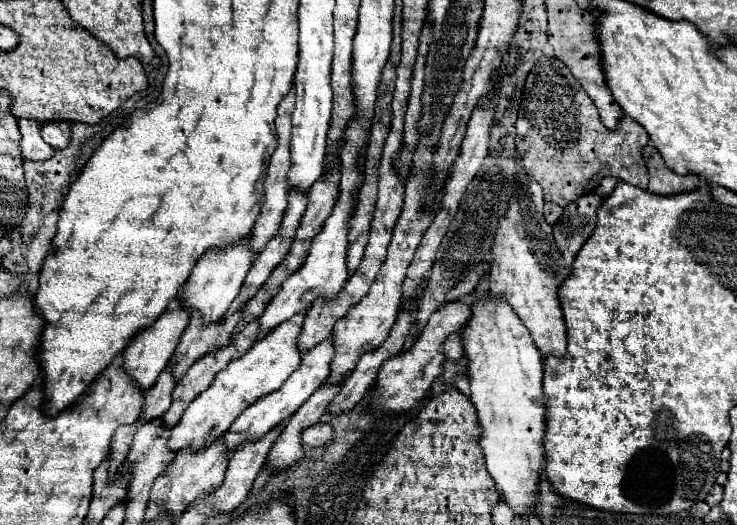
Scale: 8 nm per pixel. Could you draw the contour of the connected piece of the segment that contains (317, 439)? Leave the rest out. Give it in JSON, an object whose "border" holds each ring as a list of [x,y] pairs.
{"border":[[[316,423],[316,425],[312,425],[312,427],[308,427],[306,431],[304,431],[304,435],[302,435],[302,439],[304,439],[304,443],[306,445],[310,445],[310,447],[326,447],[328,443],[332,443],[332,439],[334,439],[334,431],[332,431],[332,425],[328,423]]]}

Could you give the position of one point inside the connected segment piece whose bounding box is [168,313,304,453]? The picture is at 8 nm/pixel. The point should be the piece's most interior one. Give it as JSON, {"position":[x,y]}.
{"position":[268,363]}

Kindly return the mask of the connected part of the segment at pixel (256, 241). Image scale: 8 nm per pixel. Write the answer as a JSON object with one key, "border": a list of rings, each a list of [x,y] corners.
{"border":[[[294,89],[284,97],[284,101],[278,105],[278,117],[276,117],[276,135],[278,135],[278,149],[274,151],[270,163],[268,163],[268,171],[266,171],[266,181],[264,181],[264,203],[260,209],[260,215],[256,219],[256,225],[252,229],[250,235],[250,249],[252,253],[260,253],[266,243],[276,235],[276,231],[280,229],[280,221],[284,215],[284,209],[288,205],[288,185],[286,185],[286,171],[290,169],[290,131],[292,131],[292,117],[294,111]]]}

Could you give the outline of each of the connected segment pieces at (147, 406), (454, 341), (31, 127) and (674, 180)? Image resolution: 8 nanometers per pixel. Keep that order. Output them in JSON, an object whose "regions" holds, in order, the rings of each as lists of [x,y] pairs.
{"regions":[[[[168,367],[168,369],[164,369],[160,373],[154,387],[144,393],[144,405],[142,405],[140,423],[160,419],[168,411],[168,407],[172,403],[172,389],[174,389],[174,377],[172,377],[170,367]]],[[[452,333],[446,341],[444,341],[444,353],[448,359],[458,361],[464,357],[464,349],[462,349],[462,335],[460,333]]],[[[20,119],[20,133],[22,133],[22,141],[20,141],[20,149],[24,159],[30,161],[46,161],[54,155],[54,149],[42,139],[40,129],[42,125],[32,121],[32,119]]],[[[644,147],[644,163],[648,167],[650,175],[650,185],[648,191],[654,195],[678,195],[678,193],[688,193],[698,187],[698,177],[696,175],[676,175],[670,167],[666,167],[664,159],[654,147]]]]}

